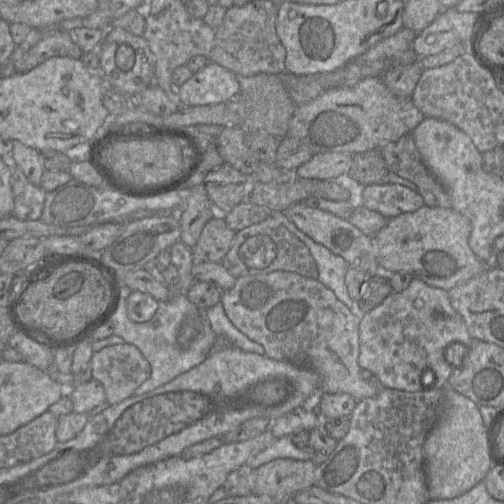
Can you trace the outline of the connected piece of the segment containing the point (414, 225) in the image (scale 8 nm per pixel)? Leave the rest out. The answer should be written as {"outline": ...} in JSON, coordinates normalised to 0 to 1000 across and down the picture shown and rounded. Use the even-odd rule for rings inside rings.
{"outline":[[[841,407],[819,421],[798,423],[770,435],[764,448],[740,472],[748,520],[762,542],[806,540],[819,552],[829,552],[853,567],[891,577],[980,528],[954,518],[940,504],[929,482],[933,462],[933,438],[899,413],[849,411]]]}

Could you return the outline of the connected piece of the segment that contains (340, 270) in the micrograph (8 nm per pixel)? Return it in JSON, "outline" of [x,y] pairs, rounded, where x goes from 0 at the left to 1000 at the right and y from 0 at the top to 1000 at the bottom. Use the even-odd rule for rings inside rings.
{"outline":[[[540,419],[536,427],[563,446],[613,492],[631,532],[631,558],[659,575],[667,589],[685,603],[702,625],[716,633],[726,619],[720,619],[712,609],[712,601],[692,587],[685,562],[687,542],[694,530],[688,518],[603,464],[562,421]]]}

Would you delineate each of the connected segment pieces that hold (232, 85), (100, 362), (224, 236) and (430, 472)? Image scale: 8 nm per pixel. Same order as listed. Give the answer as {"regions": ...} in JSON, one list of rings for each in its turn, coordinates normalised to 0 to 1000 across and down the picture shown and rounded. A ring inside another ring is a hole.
{"regions":[[[[415,121],[349,177],[361,210],[399,210],[460,196],[472,188],[476,167],[460,141]]],[[[244,681],[210,687],[188,698],[179,714],[183,750],[196,756],[208,774],[210,798],[232,802],[256,788],[296,750],[300,726],[276,692],[264,683]]],[[[429,425],[403,450],[389,486],[381,492],[387,518],[437,522],[456,496],[468,460],[458,456],[438,425]]],[[[881,768],[869,833],[839,883],[841,935],[853,992],[909,986],[956,954],[976,927],[966,851],[950,806],[893,768]]]]}

